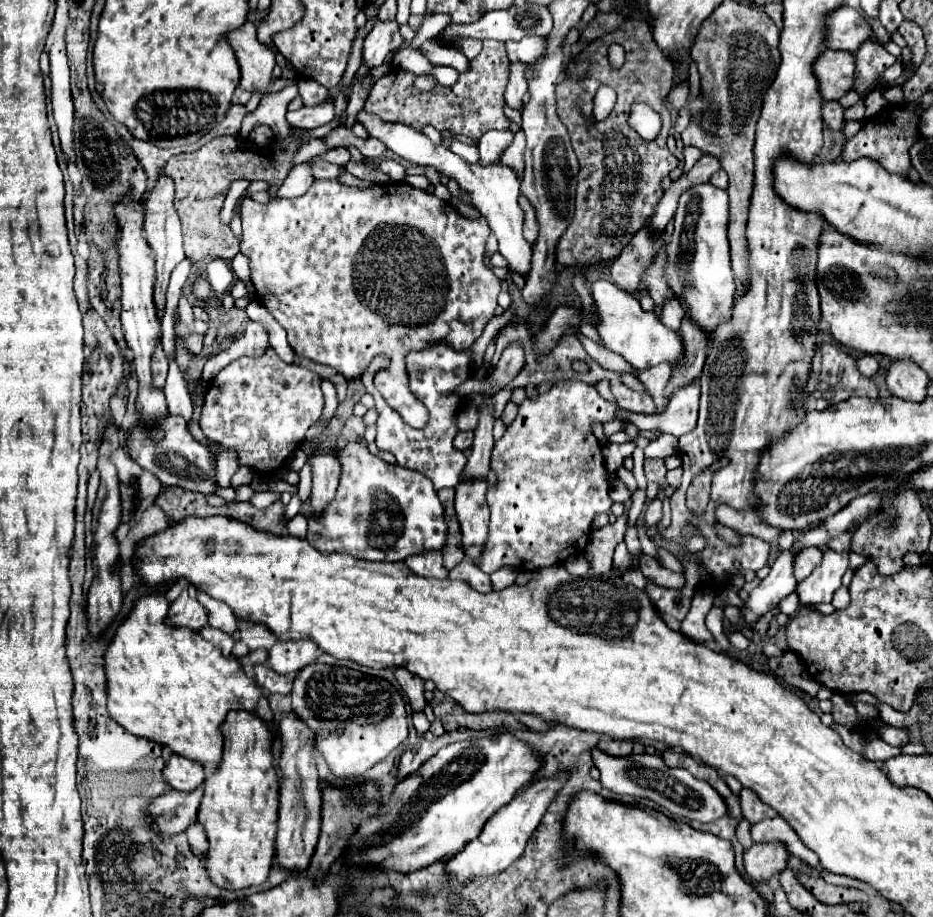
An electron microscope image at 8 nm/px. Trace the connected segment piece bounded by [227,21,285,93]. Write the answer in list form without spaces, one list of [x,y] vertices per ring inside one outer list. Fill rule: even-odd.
[[[247,21],[235,31],[227,33],[227,41],[235,51],[237,63],[241,67],[241,87],[247,91],[279,91],[285,81],[271,81],[271,71],[275,67],[275,53],[257,39],[255,25]]]

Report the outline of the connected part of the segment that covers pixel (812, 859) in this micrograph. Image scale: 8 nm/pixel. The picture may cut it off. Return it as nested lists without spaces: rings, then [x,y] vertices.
[[[773,817],[773,819],[759,821],[757,825],[751,827],[751,837],[753,837],[755,843],[781,841],[791,855],[795,855],[801,861],[805,861],[807,865],[815,867],[819,873],[825,873],[825,869],[819,865],[817,855],[801,843],[801,839],[797,837],[797,833],[793,833],[793,829],[783,821],[783,817]]]

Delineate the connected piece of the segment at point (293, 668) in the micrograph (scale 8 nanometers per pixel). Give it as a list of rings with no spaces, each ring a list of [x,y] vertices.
[[[277,641],[269,651],[269,667],[279,675],[297,673],[309,663],[315,663],[321,649],[313,641]]]

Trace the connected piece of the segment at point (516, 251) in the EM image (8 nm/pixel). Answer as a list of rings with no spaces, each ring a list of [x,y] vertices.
[[[359,111],[357,119],[365,125],[365,129],[369,131],[369,135],[381,139],[387,149],[391,149],[393,153],[397,153],[399,157],[403,157],[409,163],[415,165],[431,165],[435,167],[439,173],[455,179],[459,183],[459,187],[463,187],[467,193],[471,193],[471,201],[473,205],[481,211],[481,215],[489,221],[489,227],[493,231],[493,235],[499,241],[499,253],[509,261],[509,269],[517,271],[521,275],[529,273],[529,257],[531,257],[531,245],[523,239],[521,235],[521,227],[523,227],[523,211],[517,203],[519,197],[519,185],[521,179],[511,171],[511,167],[495,163],[495,165],[469,165],[465,161],[461,161],[461,157],[457,157],[455,153],[451,153],[449,149],[445,149],[443,145],[435,147],[425,135],[401,125],[401,123],[385,123],[379,117],[373,117],[367,111]]]

